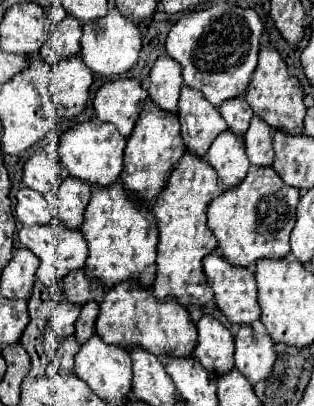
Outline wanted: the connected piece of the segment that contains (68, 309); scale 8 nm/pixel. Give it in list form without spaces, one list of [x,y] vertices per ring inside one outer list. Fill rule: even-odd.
[[[64,300],[64,302],[58,302],[52,310],[52,318],[50,318],[50,326],[54,330],[54,334],[58,338],[64,338],[64,336],[70,336],[74,334],[74,322],[80,314],[80,308],[76,308],[76,304]]]

